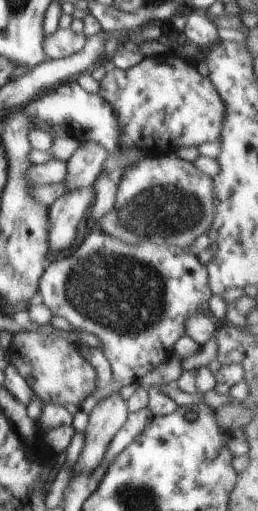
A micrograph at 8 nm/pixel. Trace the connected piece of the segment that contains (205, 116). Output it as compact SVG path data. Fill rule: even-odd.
M175 54L144 57L129 70L110 68L100 82L98 93L115 110L121 126L119 138L123 134L123 124L127 124L125 140L129 140L129 144L139 144L137 148L141 148L147 128L149 132L165 132L167 138L173 138L173 134L177 136L179 132L183 134L185 128L189 138L195 142L173 144L173 152L187 146L197 148L201 144L219 140L223 120L227 118L227 106L223 104L225 100L219 96L213 82L189 65L187 59Z

